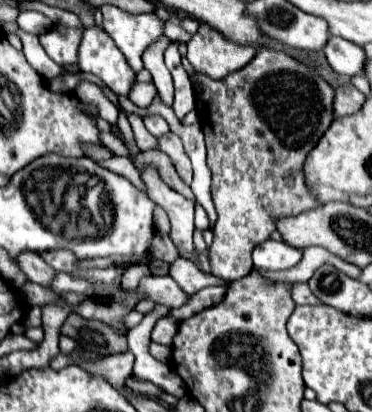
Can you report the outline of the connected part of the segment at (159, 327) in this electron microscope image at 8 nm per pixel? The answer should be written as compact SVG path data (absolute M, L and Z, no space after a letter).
M172 316L162 318L154 326L152 342L158 342L158 344L164 344L164 346L172 346L172 340L176 336L176 330L178 330L178 320L176 318L172 318Z

